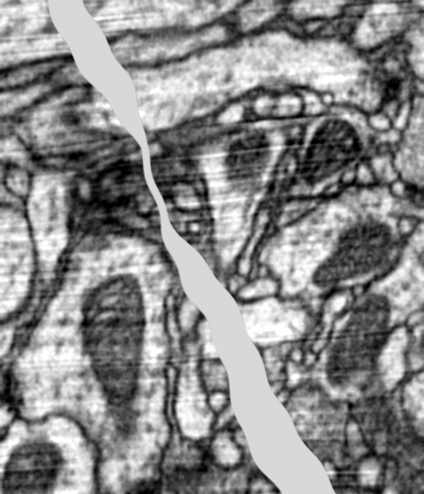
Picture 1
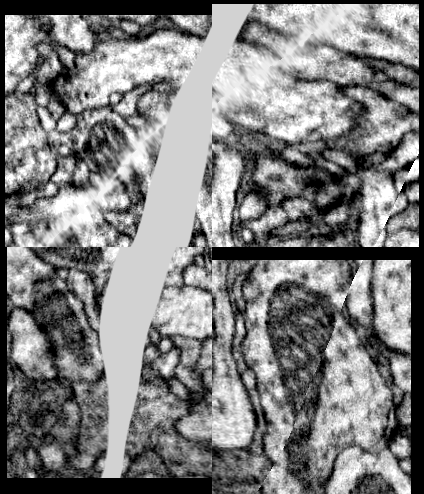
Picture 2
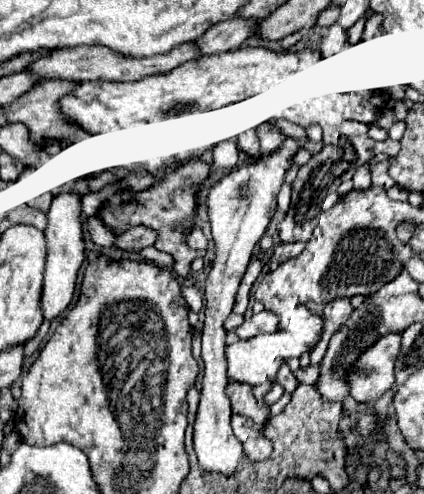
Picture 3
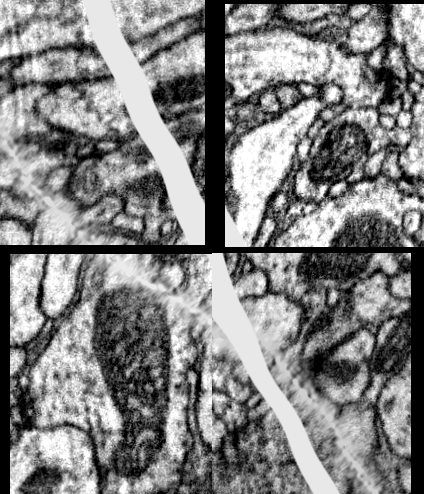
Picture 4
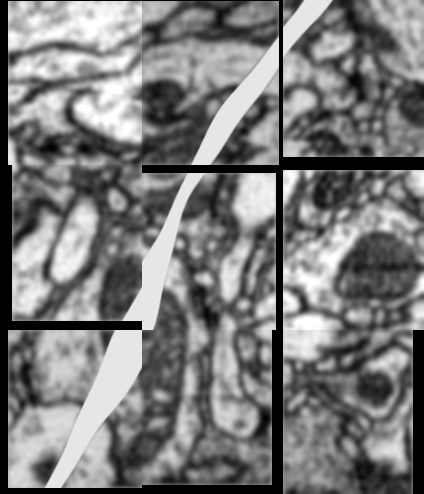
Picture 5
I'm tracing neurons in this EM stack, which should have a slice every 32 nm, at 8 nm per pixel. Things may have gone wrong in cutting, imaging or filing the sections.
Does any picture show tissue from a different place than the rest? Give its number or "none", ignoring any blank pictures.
none

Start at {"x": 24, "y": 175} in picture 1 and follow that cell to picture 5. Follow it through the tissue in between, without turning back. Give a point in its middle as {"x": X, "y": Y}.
{"x": 59, "y": 171}

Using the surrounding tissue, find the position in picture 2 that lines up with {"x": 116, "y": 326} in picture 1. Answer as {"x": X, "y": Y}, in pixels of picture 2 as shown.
{"x": 297, "y": 332}

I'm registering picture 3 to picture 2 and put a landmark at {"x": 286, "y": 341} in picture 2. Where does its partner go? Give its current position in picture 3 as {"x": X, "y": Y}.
{"x": 151, "y": 358}

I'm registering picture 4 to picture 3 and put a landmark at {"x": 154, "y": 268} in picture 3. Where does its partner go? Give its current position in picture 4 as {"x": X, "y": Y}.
{"x": 122, "y": 236}

